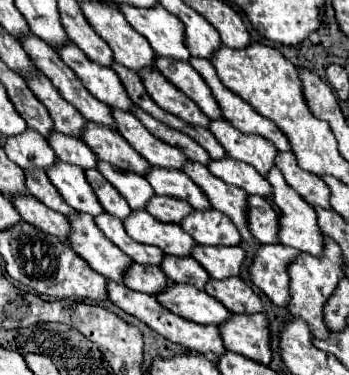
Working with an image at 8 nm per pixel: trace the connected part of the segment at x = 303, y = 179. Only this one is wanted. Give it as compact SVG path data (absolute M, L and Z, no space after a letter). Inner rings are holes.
M279 152L279 158L275 158L275 166L283 172L287 184L311 206L323 206L329 208L329 188L327 184L297 166L297 160L291 152Z

